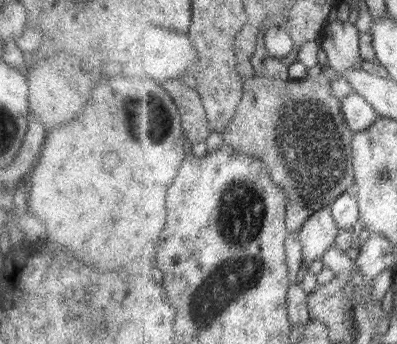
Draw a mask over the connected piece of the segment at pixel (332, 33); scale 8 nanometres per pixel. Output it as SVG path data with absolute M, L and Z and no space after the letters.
M349 19L343 21L327 22L322 29L322 35L319 43L328 57L328 65L337 73L337 75L345 75L350 69L361 67L361 59L365 58L360 49L359 24L352 23Z

